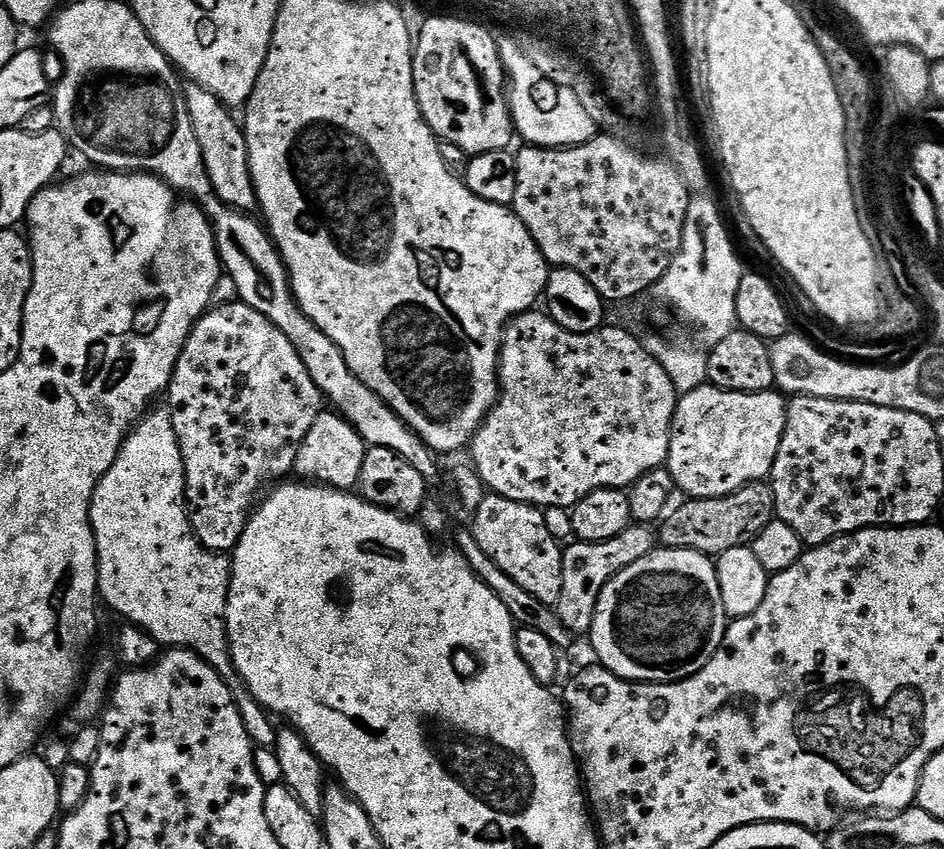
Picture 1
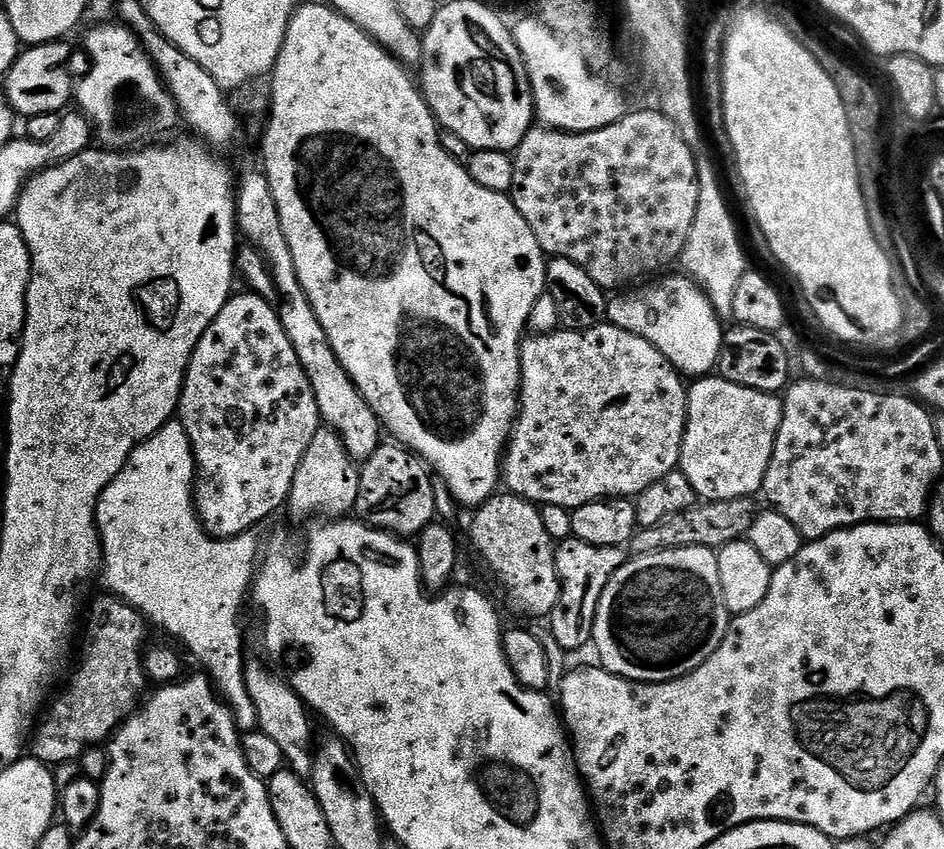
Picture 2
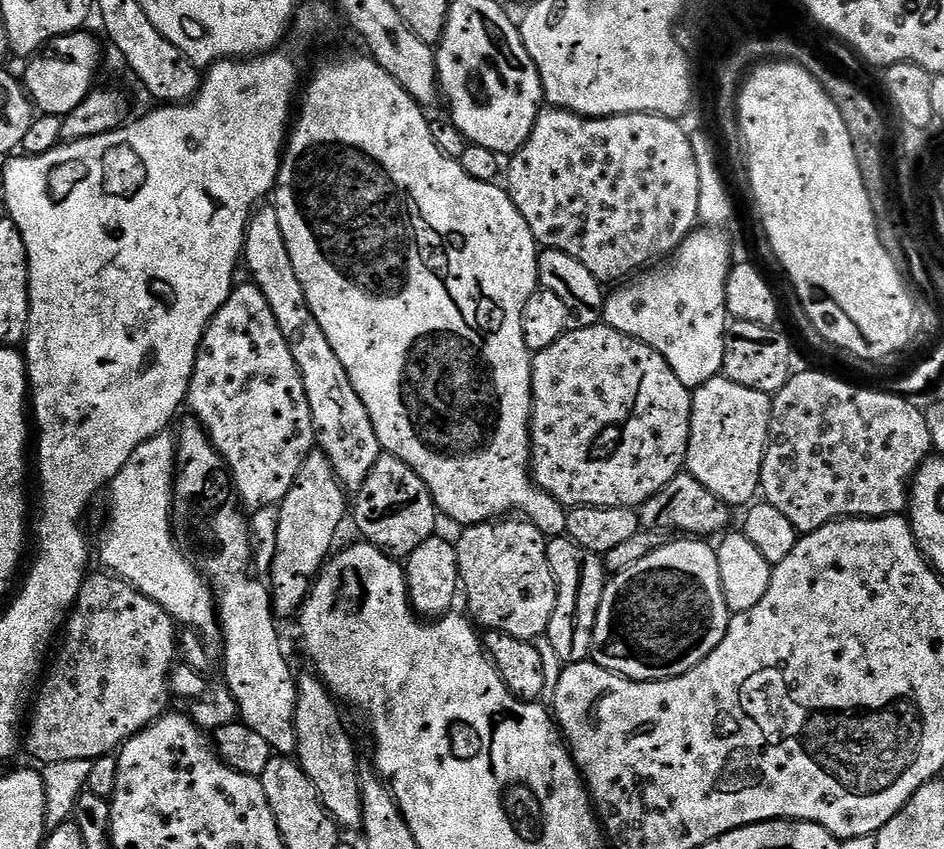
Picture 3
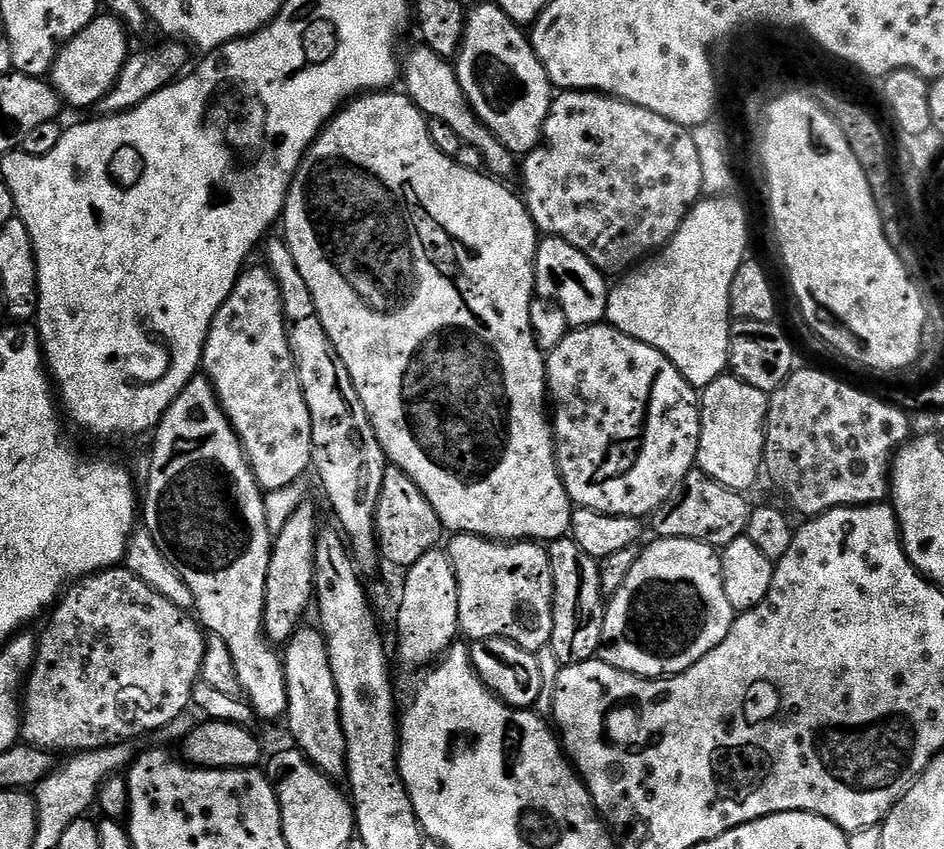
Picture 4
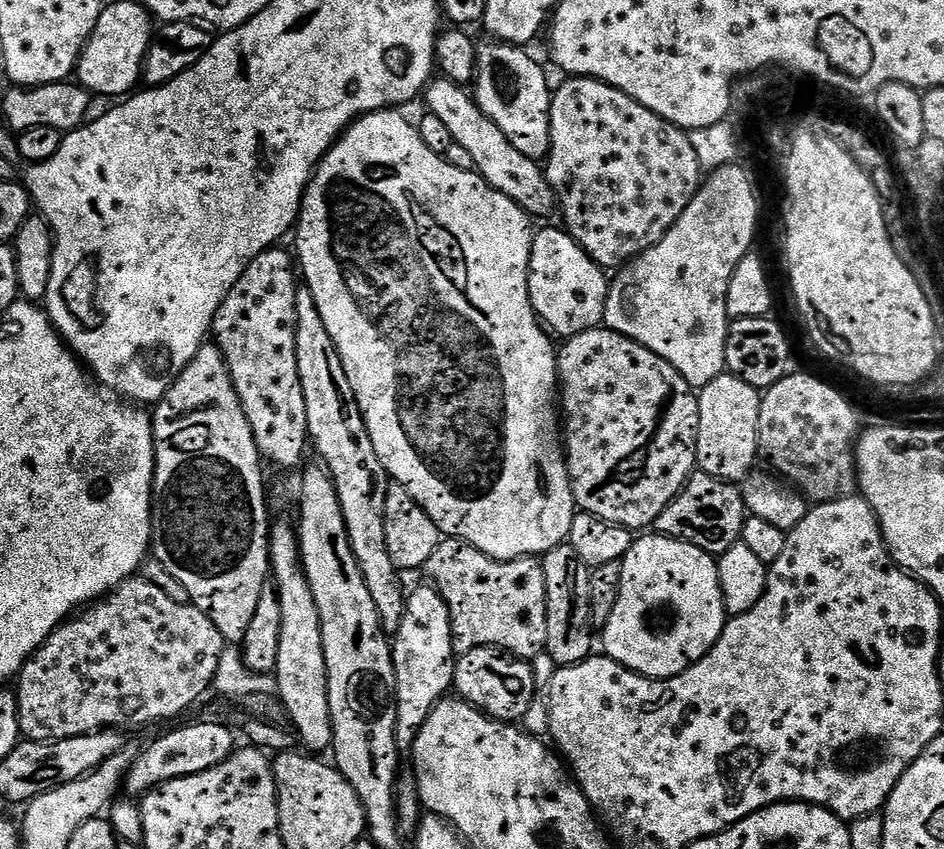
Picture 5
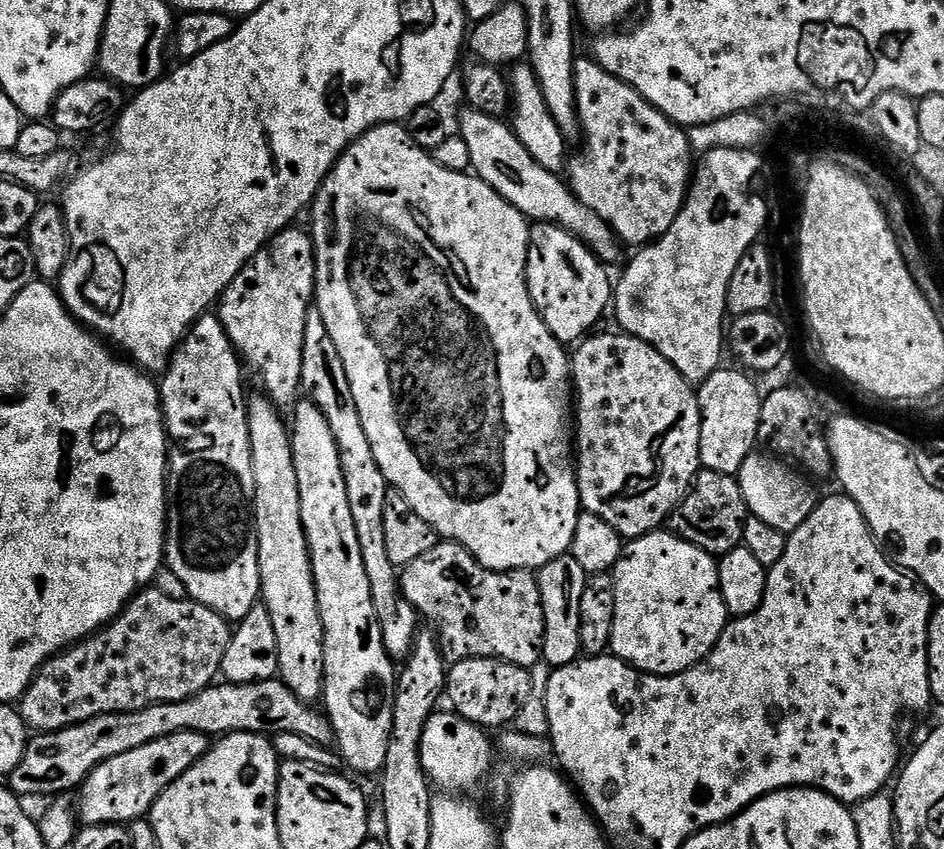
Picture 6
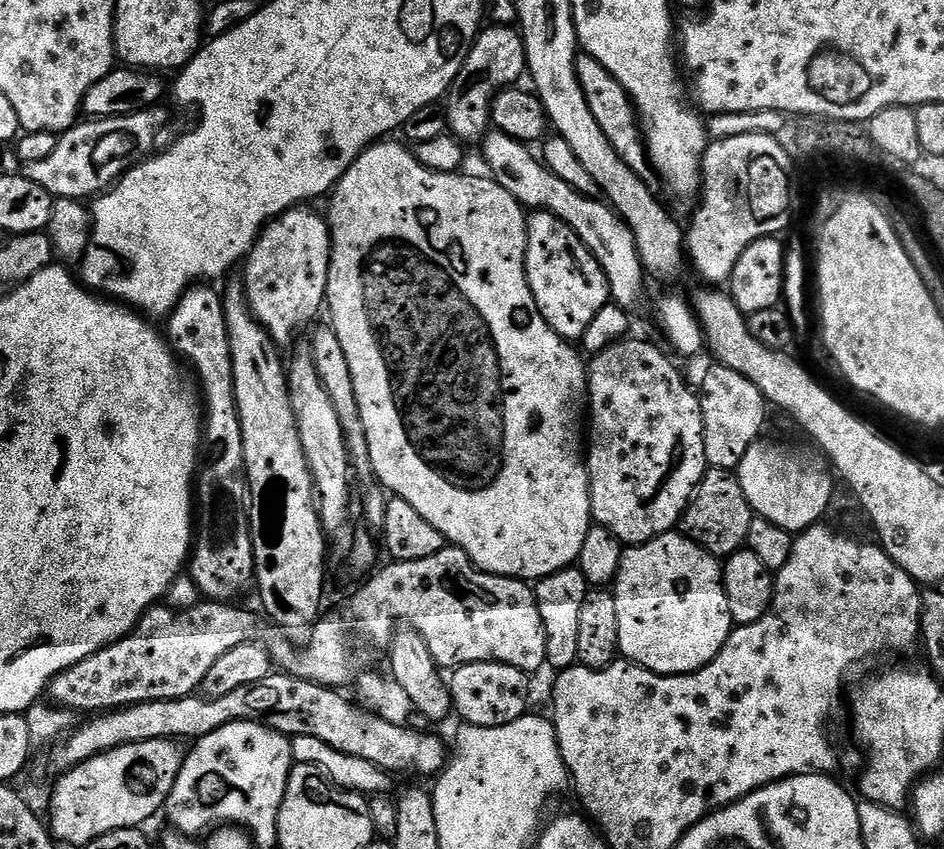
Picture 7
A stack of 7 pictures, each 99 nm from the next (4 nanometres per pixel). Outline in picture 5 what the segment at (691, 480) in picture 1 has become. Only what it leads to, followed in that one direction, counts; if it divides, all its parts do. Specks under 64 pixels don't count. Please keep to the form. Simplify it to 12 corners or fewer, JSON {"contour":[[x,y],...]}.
{"contour":[[725,374],[699,389],[696,468],[747,480],[761,393]]}

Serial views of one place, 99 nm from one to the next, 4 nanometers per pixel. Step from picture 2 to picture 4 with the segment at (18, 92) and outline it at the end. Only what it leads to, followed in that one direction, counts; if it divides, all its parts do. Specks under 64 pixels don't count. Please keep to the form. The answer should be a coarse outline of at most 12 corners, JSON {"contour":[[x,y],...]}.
{"contour":[[98,14],[64,43],[50,83],[93,108],[128,61],[129,29]]}

